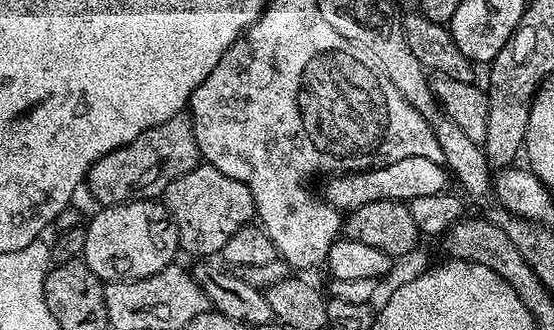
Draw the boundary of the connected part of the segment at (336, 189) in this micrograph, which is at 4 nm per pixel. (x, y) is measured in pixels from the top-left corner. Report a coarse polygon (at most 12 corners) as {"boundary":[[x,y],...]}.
{"boundary":[[403,157],[333,173],[323,198],[348,213],[449,191],[438,160]]}

